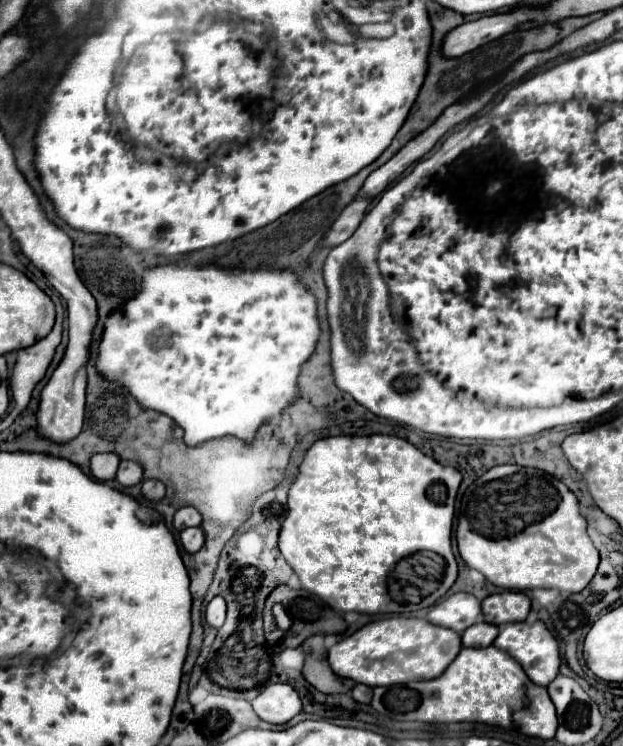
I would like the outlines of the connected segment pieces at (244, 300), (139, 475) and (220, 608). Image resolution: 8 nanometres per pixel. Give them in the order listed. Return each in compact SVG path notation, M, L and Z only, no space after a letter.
M165 264L145 270L145 278L141 278L141 288L137 296L129 298L129 302L125 302L121 310L115 310L113 314L107 316L99 344L99 354L95 360L95 370L101 378L115 380L117 384L121 384L145 410L169 416L179 428L183 428L183 440L187 446L197 446L205 440L221 438L227 434L237 436L243 442L251 444L257 430L265 422L283 414L289 406L295 404L299 394L297 376L301 372L303 362L313 354L319 336L321 336L321 326L317 314L317 298L293 270L241 270L241 268L227 270L217 264L197 264L197 266Z
M123 460L121 464L119 464L119 470L117 470L117 482L121 484L121 486L135 486L135 484L139 484L141 480L143 480L143 468L137 464L137 462L127 462L127 460Z
M221 596L213 598L209 604L207 604L207 610L205 610L205 620L209 626L213 628L221 628L223 622L225 622L225 600Z

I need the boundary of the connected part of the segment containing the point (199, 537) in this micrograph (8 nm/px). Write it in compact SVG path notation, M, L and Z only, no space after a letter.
M189 528L189 530L181 532L179 540L181 540L181 546L185 548L185 552L195 554L197 550L201 550L201 546L205 542L205 536L203 536L201 528Z

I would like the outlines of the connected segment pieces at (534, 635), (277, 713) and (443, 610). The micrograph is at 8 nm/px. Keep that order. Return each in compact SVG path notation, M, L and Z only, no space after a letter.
M537 620L535 624L527 624L527 622L505 624L503 630L499 632L499 636L495 638L493 646L497 646L499 650L505 650L507 654L511 654L523 666L525 674L539 686L547 686L549 682L553 682L553 678L559 672L559 664L561 664L559 644L541 620Z
M269 684L253 700L255 714L271 724L285 724L301 712L301 698L289 684Z
M457 592L445 598L443 602L435 604L427 614L429 622L457 630L459 634L465 628L479 622L479 618L481 618L481 602L475 596L463 592Z

